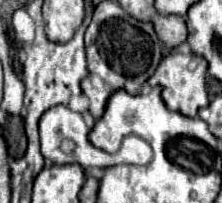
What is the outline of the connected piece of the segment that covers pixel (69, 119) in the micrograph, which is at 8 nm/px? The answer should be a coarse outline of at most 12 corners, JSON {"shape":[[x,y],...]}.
{"shape":[[68,106],[40,120],[42,156],[52,164],[110,168],[90,126]]}

